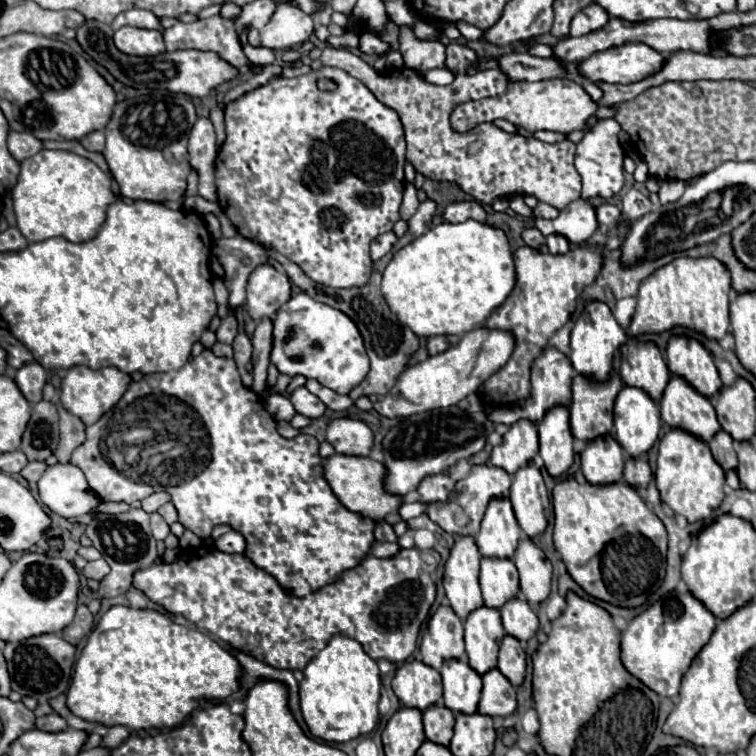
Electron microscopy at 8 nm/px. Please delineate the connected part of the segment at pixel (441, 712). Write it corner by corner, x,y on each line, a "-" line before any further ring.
434,705
424,711
424,733
426,739
438,745
448,747
454,733
456,715
448,711
444,705

